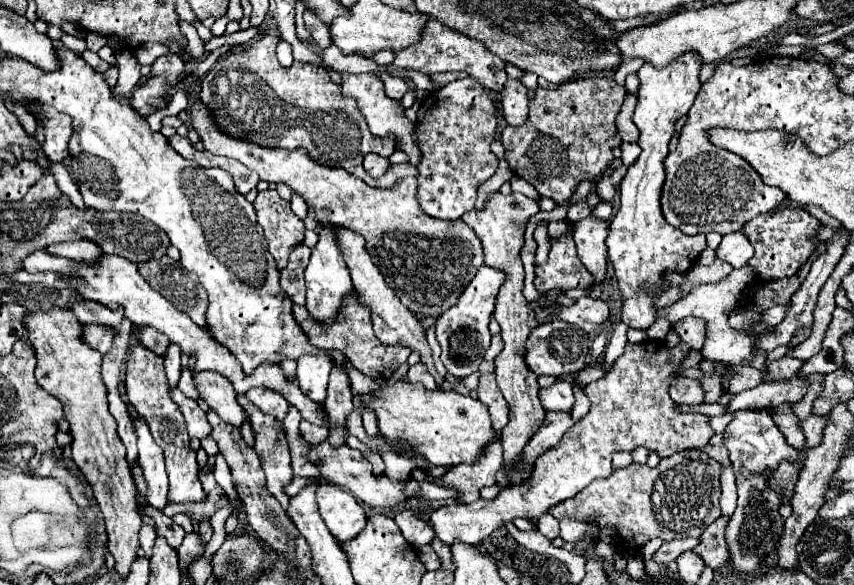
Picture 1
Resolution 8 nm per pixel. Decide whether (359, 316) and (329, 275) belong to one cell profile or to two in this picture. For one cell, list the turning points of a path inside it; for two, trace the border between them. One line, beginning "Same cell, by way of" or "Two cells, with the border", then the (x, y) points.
Two cells, with the border (305, 306), (309, 315), (317, 323), (331, 326), (338, 319), (338, 314), (341, 312), (345, 297), (348, 297), (348, 294), (351, 294), (353, 291)

